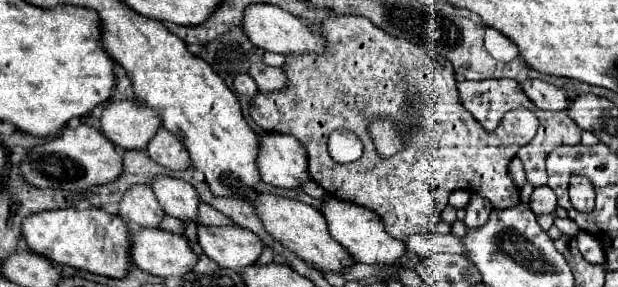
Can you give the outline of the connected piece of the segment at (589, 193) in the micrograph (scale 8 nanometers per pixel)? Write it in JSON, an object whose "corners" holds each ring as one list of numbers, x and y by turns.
{"corners":[[574,175,570,180,569,198,572,206,580,212,591,212,595,207,596,194,590,180]]}

